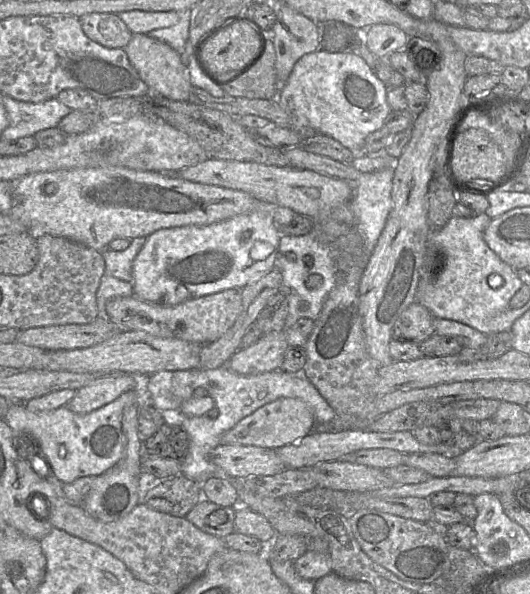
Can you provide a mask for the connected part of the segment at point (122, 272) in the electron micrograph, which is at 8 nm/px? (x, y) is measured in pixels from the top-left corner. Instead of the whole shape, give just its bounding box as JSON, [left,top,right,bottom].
[102,237,146,283]

